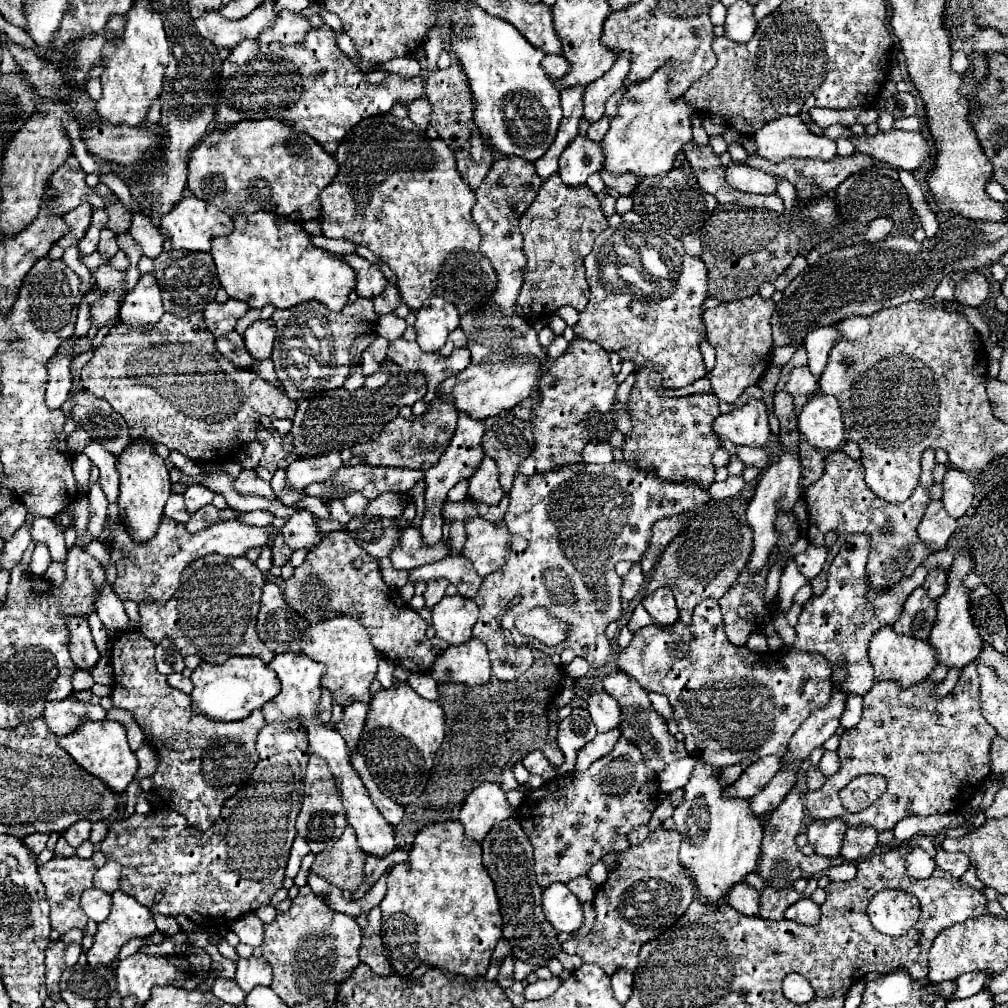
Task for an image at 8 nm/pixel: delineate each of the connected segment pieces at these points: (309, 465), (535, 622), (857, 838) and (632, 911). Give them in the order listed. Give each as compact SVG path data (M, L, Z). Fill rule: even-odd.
M328 452L308 460L296 460L286 470L286 486L292 490L304 490L314 482L328 482L336 476L342 464L340 452Z
M542 608L528 610L516 618L516 628L524 636L534 636L546 646L554 646L564 640L568 626L560 620L556 620L552 614L548 614Z
M848 828L840 856L848 862L858 862L862 858L868 858L878 844L876 836L878 834L874 828Z
M658 826L642 844L618 852L606 882L596 888L592 902L596 922L592 930L582 938L566 940L562 950L566 954L578 954L584 962L598 964L608 976L620 968L634 970L638 966L640 946L672 926L696 894L688 868L678 860L678 848L680 832Z

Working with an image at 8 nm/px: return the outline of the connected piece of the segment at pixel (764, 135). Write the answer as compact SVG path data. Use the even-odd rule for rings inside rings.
M780 116L778 120L770 120L754 134L754 142L758 154L772 162L782 162L790 156L820 160L836 156L836 142L826 136L812 134L798 116Z

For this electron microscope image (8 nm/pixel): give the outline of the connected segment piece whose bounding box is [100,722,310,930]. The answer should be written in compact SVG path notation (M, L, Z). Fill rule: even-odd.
M266 724L256 740L258 764L248 778L248 784L236 792L236 796L224 802L220 820L212 824L206 832L192 830L186 820L170 812L150 812L148 816L132 814L126 820L116 820L108 824L108 834L100 842L100 850L106 860L118 862L122 866L120 890L134 896L140 904L148 906L152 912L160 914L184 914L198 926L206 930L230 926L244 914L254 912L260 906L270 904L276 890L282 888L284 868L290 856L292 842L296 838L296 816L302 806L304 790L304 768L308 762L308 738L300 724ZM164 892L164 900L154 904L154 894Z

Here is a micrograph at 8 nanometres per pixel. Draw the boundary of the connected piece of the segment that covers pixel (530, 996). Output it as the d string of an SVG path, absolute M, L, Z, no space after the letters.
M554 976L552 980L536 980L534 984L528 984L528 986L524 988L524 998L526 998L526 1000L542 1000L542 998L554 994L560 984L562 984L562 982L560 982L560 978L556 978L556 976Z

